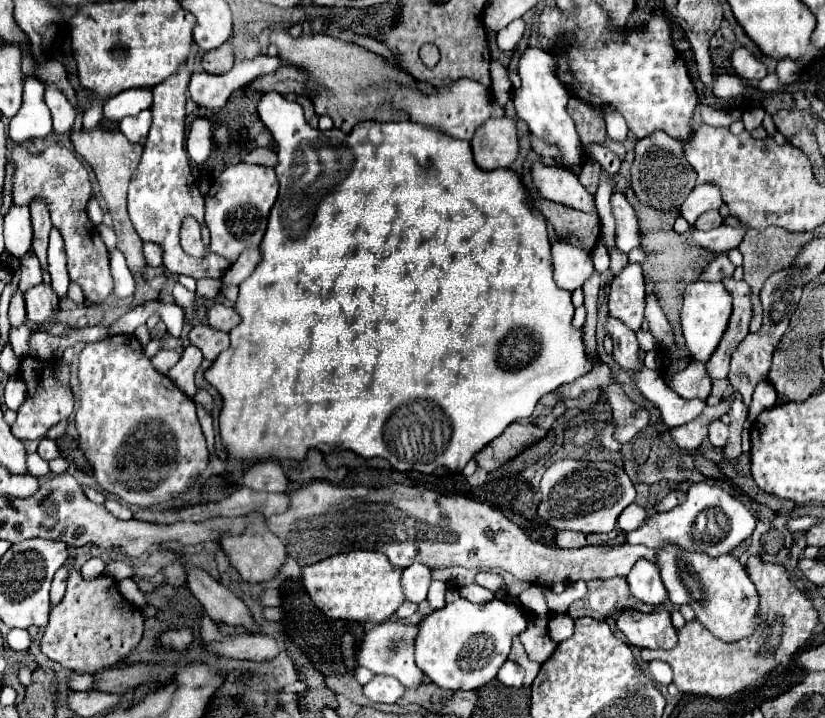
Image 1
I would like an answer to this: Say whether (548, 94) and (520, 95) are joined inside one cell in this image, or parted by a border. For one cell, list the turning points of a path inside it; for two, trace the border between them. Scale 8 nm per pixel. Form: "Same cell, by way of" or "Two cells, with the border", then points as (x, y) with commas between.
Same cell, by way of (534, 94)

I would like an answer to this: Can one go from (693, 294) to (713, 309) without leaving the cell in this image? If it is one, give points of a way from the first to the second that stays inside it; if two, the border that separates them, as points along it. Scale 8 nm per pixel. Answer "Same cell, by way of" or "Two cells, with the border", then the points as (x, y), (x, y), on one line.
Same cell, by way of (704, 299)

